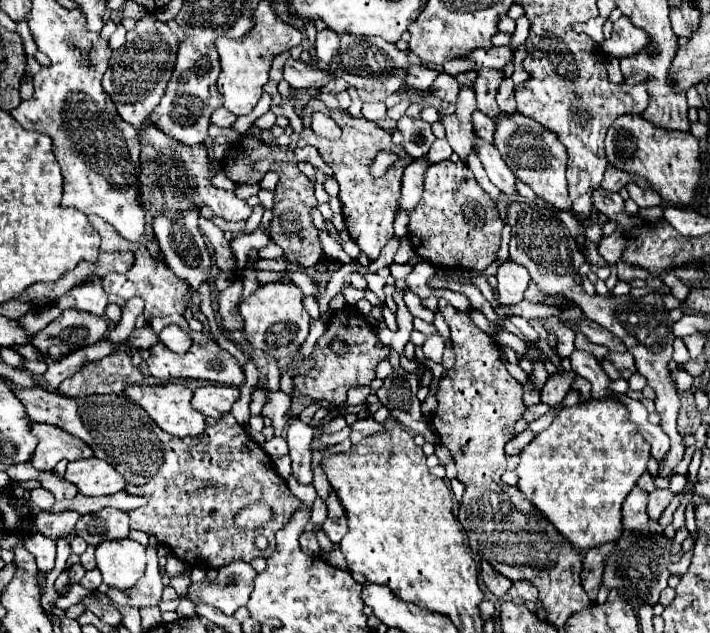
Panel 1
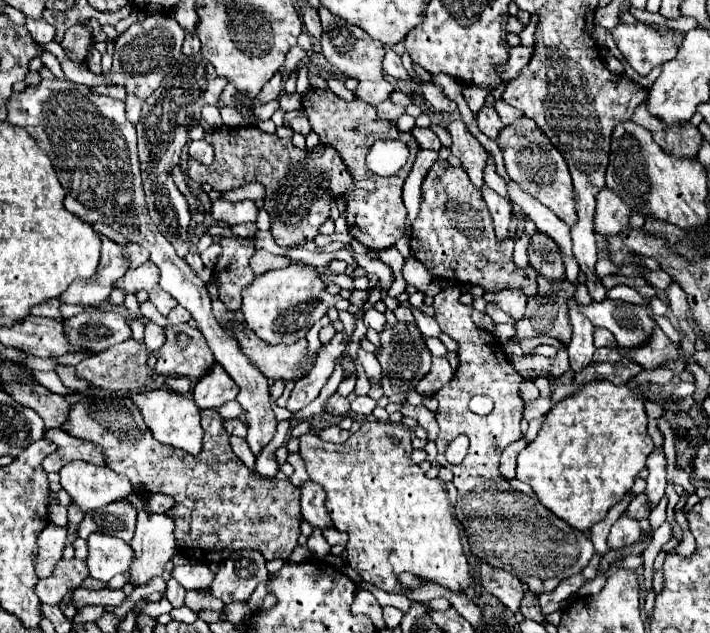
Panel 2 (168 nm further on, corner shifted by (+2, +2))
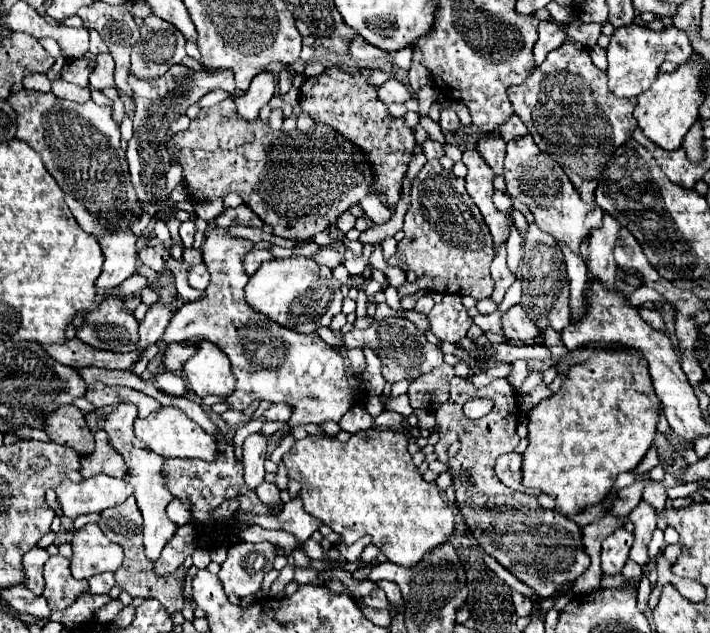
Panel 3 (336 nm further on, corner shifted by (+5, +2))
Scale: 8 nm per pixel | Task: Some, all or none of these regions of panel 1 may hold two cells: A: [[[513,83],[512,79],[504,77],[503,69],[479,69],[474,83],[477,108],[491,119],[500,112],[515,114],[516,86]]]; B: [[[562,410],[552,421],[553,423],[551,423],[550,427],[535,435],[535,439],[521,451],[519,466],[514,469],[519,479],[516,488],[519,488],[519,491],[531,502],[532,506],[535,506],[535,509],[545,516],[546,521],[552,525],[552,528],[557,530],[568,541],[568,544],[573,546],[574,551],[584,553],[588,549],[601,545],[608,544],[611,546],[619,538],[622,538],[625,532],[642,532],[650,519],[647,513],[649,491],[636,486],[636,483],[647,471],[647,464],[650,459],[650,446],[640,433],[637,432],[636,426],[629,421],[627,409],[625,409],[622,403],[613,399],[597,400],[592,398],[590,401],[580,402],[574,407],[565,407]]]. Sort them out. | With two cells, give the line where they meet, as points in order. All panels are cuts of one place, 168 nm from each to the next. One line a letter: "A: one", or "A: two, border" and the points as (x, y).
A: two, border (504, 77), (495, 95), (500, 111)
B: two, border (635, 485), (628, 492), (621, 506), (622, 528), (625, 531)

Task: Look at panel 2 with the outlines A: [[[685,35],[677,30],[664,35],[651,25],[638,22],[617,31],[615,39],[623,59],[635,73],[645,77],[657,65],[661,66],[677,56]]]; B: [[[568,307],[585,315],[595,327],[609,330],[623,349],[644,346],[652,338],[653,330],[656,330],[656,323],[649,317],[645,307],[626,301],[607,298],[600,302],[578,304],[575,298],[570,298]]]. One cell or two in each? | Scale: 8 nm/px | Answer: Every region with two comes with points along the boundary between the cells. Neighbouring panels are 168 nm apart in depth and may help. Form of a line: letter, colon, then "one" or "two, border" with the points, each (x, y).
A: one
B: one

